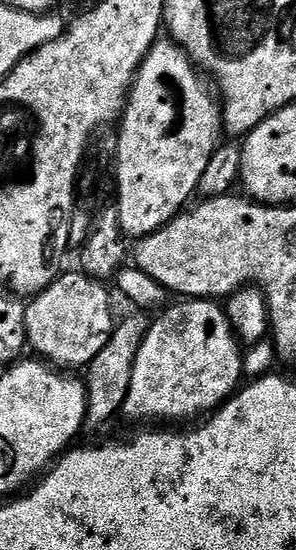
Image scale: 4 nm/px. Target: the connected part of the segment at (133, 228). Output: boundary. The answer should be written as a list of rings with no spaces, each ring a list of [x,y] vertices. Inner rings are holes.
[[[167,37],[160,38],[151,46],[151,52],[139,67],[127,97],[127,106],[123,108],[123,127],[118,128],[117,210],[123,234],[132,240],[138,241],[159,231],[188,206],[187,198],[198,192],[201,173],[205,173],[209,157],[213,157],[215,148],[220,146],[219,131],[221,135],[224,130],[221,103],[210,86],[212,84],[204,78],[200,68]]]

